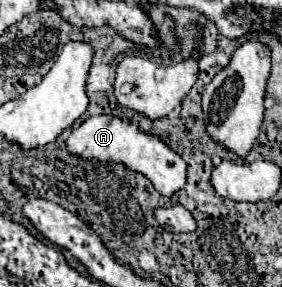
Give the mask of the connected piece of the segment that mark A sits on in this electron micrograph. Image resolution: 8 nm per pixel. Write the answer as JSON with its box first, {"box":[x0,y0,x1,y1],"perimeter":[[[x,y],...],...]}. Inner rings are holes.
{"box":[67,115,187,197],"perimeter":[[[111,115],[87,117],[67,137],[67,151],[87,161],[121,163],[127,169],[145,175],[163,197],[171,197],[173,193],[185,187],[187,163],[183,163],[183,159],[171,147],[167,147],[159,137],[147,135],[135,123],[121,121],[119,117],[111,117]]]}

